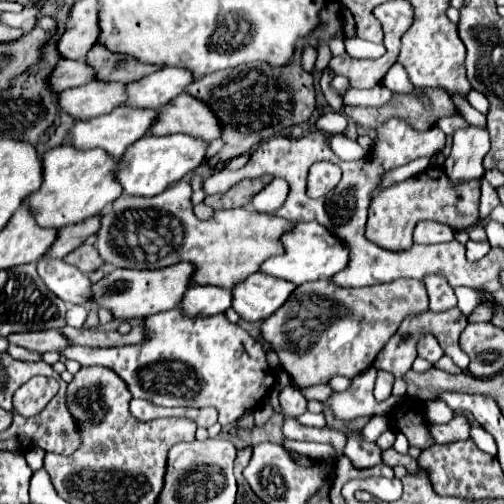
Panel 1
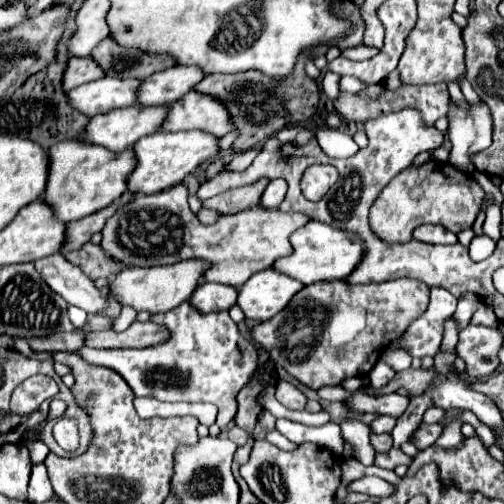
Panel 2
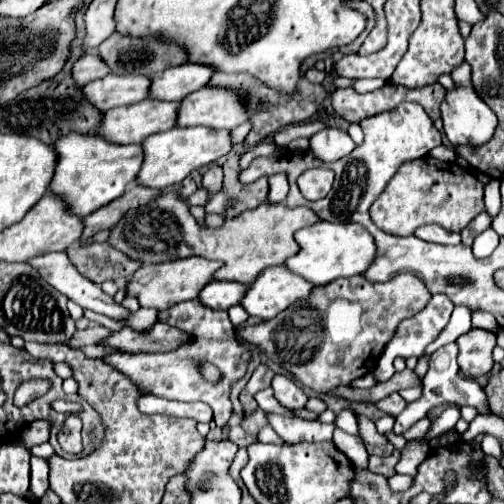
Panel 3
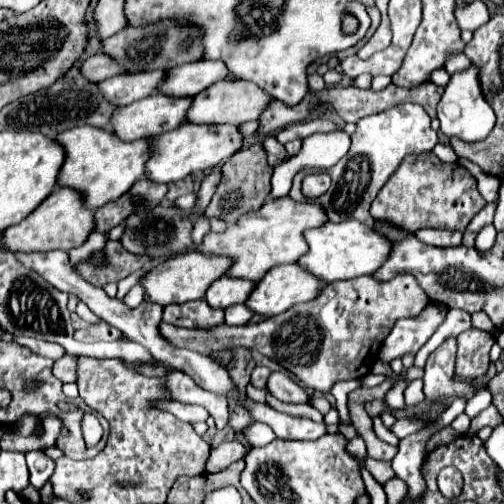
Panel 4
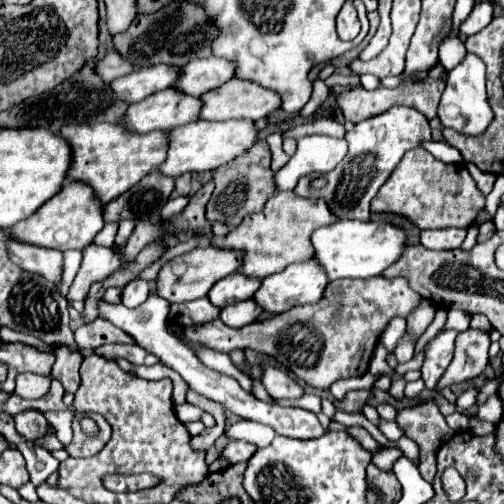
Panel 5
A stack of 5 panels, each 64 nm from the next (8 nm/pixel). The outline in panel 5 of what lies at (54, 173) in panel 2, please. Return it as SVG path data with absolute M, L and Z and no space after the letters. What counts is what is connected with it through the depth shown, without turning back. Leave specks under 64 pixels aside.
M68 124L60 130L60 136L64 136L72 148L68 180L90 184L100 204L108 204L140 182L164 162L168 148L168 132L128 134L120 124Z

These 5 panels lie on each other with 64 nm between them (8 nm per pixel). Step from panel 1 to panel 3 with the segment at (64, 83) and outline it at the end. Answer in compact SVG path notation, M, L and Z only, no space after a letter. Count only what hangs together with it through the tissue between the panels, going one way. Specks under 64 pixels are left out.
M84 54L80 56L76 62L74 62L74 68L72 68L72 78L76 84L84 86L88 84L90 80L96 80L96 78L104 78L106 74L110 74L108 66L100 60L100 56L96 54Z

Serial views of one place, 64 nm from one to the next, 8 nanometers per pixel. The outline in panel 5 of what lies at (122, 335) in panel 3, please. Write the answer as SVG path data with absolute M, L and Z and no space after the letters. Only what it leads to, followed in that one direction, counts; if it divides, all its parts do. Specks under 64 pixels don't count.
M376 276L372 280L336 280L330 282L328 288L324 290L322 300L318 300L316 304L306 304L306 306L296 306L292 310L286 310L282 314L276 314L272 318L260 320L260 322L252 322L244 328L228 328L222 320L212 320L208 324L202 326L190 326L190 328L182 328L180 332L180 342L190 346L190 348L210 348L216 352L232 352L232 350L246 350L252 348L256 352L262 352L266 356L276 358L284 368L288 368L290 372L294 372L300 380L304 380L306 384L310 384L312 388L318 390L328 390L332 382L340 380L340 378L350 378L350 376L362 376L368 370L370 358L374 354L376 342L380 340L380 336L384 334L386 324L396 318L396 316L408 316L412 314L412 308L416 308L416 304L422 300L422 296L410 288L408 280L400 278L382 278Z

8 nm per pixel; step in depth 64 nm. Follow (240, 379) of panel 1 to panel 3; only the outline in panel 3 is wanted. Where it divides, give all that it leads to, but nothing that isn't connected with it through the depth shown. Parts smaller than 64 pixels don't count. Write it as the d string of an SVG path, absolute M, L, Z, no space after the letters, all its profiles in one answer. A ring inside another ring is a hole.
M198 300L180 302L164 312L158 314L160 322L168 322L170 326L182 330L192 340L182 342L176 350L166 354L130 354L130 352L112 352L106 354L102 360L124 376L128 376L142 394L160 396L166 400L180 400L180 402L206 402L214 410L214 422L218 428L224 428L232 416L232 402L230 390L232 386L244 378L248 364L252 360L252 352L246 344L238 342L234 336L234 326L228 320L228 312L224 310L208 310ZM200 364L212 364L220 370L220 380L216 384L208 384L204 376L200 376Z

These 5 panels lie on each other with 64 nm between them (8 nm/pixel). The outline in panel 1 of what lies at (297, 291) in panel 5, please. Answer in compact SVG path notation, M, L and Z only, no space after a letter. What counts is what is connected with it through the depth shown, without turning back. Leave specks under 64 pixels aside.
M256 272L232 288L232 308L244 322L262 322L286 302L294 288L292 282Z

